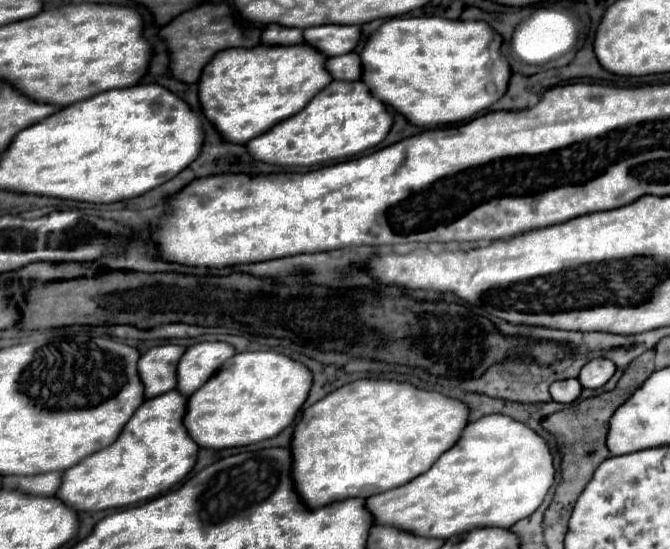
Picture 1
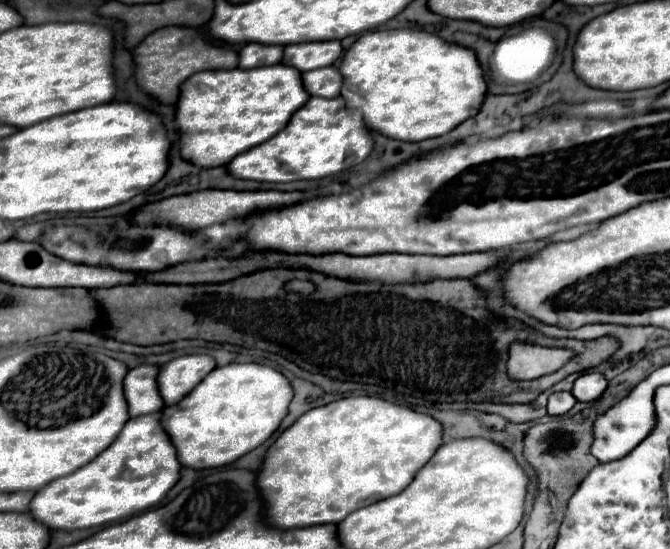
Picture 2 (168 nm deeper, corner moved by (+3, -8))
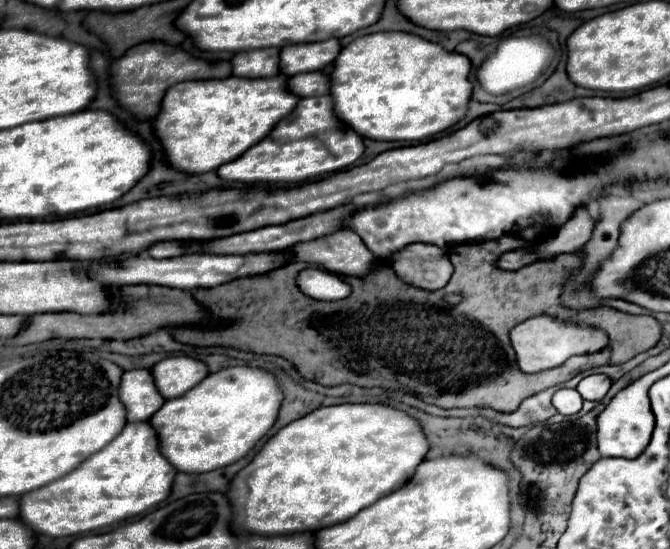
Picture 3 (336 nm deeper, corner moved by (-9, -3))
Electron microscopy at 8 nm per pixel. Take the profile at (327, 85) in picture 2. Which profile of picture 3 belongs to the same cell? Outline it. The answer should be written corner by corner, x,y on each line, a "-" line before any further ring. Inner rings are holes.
300,73
286,79
286,87
296,97
320,97
330,93
330,81
324,73

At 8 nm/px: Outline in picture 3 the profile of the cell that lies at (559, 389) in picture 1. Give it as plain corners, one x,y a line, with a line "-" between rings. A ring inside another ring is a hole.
558,389
552,405
560,415
576,415
582,409
582,397
576,389

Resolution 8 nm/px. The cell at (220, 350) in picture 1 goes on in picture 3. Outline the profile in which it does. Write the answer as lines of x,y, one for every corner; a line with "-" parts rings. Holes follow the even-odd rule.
186,355
166,357
158,361
150,371
154,377
156,389
166,399
184,395
188,389
198,385
208,375
208,367
202,361

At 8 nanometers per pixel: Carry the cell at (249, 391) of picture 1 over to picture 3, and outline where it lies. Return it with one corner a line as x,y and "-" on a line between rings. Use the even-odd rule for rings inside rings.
230,367
208,375
182,397
168,399
152,417
160,453
180,473
208,473
242,459
274,425
282,393
264,369

